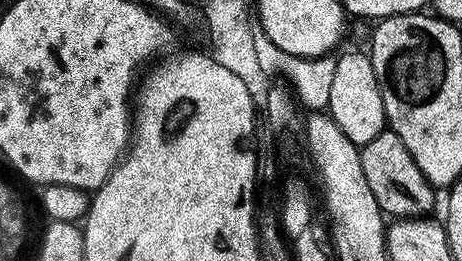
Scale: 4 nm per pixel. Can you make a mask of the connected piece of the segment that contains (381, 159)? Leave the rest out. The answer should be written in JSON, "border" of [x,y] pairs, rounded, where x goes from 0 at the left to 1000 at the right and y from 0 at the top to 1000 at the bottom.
{"border":[[[844,498],[823,506],[820,521],[781,563],[779,602],[792,697],[825,812],[848,835],[909,835],[933,816],[929,808],[939,789],[942,724],[905,651],[887,582],[857,513]]]}

